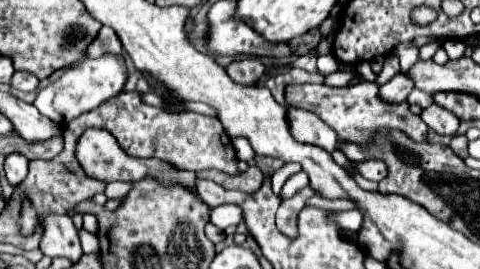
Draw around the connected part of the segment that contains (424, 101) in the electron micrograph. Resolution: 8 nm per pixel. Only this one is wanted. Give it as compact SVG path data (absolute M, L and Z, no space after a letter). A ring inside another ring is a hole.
M413 89L413 93L409 93L409 97L407 97L407 103L419 105L421 109L425 109L433 103L433 99L431 99L429 93L421 93L421 89Z

